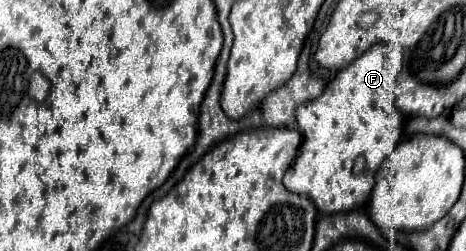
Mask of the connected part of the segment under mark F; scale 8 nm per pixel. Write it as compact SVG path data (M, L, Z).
M380 42L368 48L360 58L356 58L356 62L340 70L336 78L320 94L320 98L314 98L312 102L300 104L296 108L296 122L298 122L298 132L302 136L302 146L296 160L284 174L284 186L290 192L308 196L316 204L320 214L350 212L366 204L374 186L376 170L380 170L384 158L392 154L394 146L408 140L402 138L402 116L395 102L396 80L400 76L402 62L404 62L404 54L400 44Z

